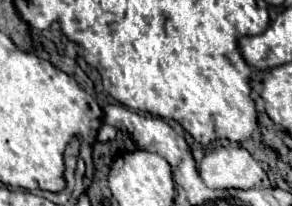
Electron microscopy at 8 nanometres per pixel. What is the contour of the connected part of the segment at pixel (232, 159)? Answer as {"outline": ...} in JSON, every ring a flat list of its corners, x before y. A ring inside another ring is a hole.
{"outline":[[220,147,204,155,200,177,210,189,252,189,260,185,264,169,244,147]]}

